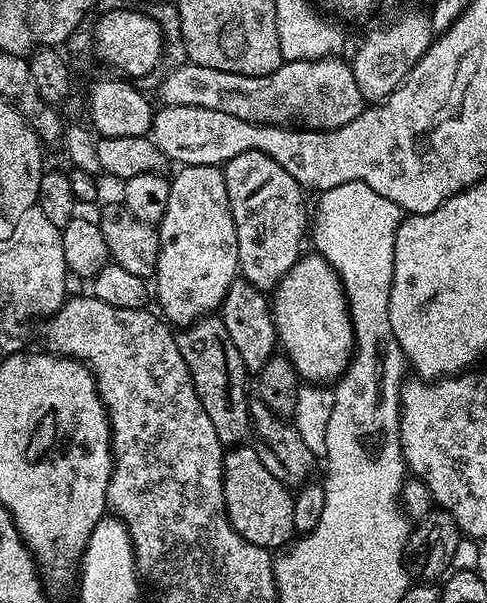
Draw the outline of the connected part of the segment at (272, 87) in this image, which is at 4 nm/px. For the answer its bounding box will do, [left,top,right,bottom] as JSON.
[161,56,367,130]

